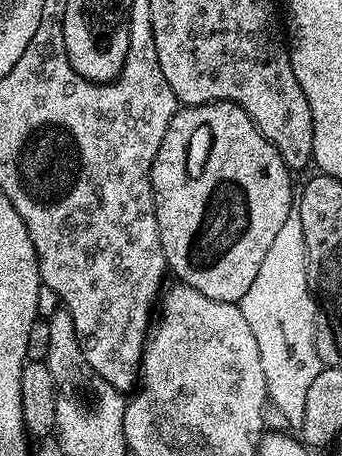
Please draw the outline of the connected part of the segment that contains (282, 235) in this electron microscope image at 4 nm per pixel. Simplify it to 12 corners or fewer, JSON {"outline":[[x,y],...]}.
{"outline":[[301,213],[238,302],[267,397],[302,428],[315,344]]}

